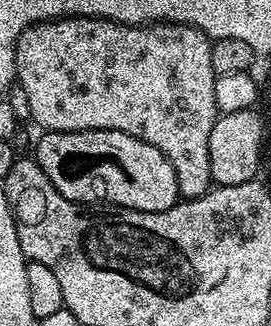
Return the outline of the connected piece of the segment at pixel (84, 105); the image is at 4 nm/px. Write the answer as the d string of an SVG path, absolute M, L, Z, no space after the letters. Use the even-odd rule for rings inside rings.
M61 16L58 20L41 20L40 23L30 26L22 35L18 38L16 43L16 80L18 81L18 88L24 91L24 100L28 103L28 112L32 115L34 123L40 127L40 130L47 130L49 132L81 132L82 130L98 130L99 128L105 128L106 130L118 130L122 134L130 134L134 138L138 138L142 142L146 142L150 146L154 146L158 150L162 150L167 156L170 166L174 166L174 174L178 178L178 190L181 197L191 198L193 196L200 196L203 192L208 191L213 187L214 181L210 174L210 130L214 130L214 122L217 118L216 103L214 102L214 82L216 81L216 71L214 66L210 66L210 50L212 49L212 40L202 30L195 28L193 24L170 24L167 22L157 22L155 24L119 24L113 20L99 20L93 16Z

